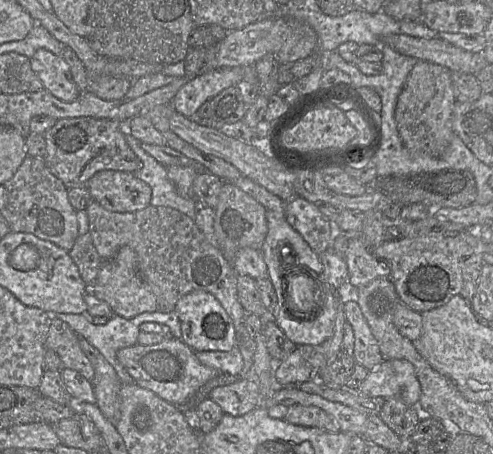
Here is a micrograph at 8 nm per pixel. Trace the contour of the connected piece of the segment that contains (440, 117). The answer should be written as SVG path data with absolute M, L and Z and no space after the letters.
M418 60L409 73L395 108L395 121L401 141L412 153L438 157L449 145L454 131L452 113L456 98L452 88L452 73L447 67Z

